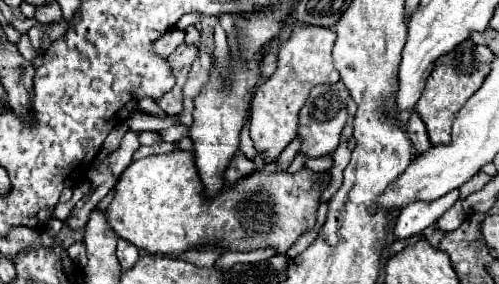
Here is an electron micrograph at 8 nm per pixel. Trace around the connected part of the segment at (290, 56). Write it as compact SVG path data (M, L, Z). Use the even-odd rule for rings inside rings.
M298 21L292 23L290 35L280 39L278 69L268 81L264 81L256 89L250 111L250 137L254 141L256 153L260 153L266 163L276 161L282 149L296 137L298 111L306 103L306 95L310 93L310 89L322 83L336 83L340 79L332 63L334 41L336 33L332 29L318 25L302 25Z

